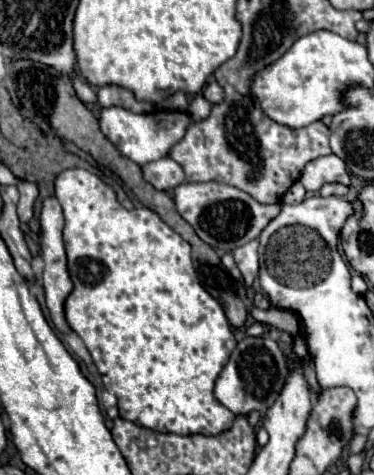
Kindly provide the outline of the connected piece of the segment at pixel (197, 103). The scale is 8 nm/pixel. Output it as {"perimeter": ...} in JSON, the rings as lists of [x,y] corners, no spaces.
{"perimeter":[[[198,94],[198,96],[190,102],[188,114],[190,114],[190,118],[192,118],[194,122],[206,120],[206,118],[208,118],[208,112],[210,112],[210,106],[212,106],[212,104],[210,104],[202,94]]]}

